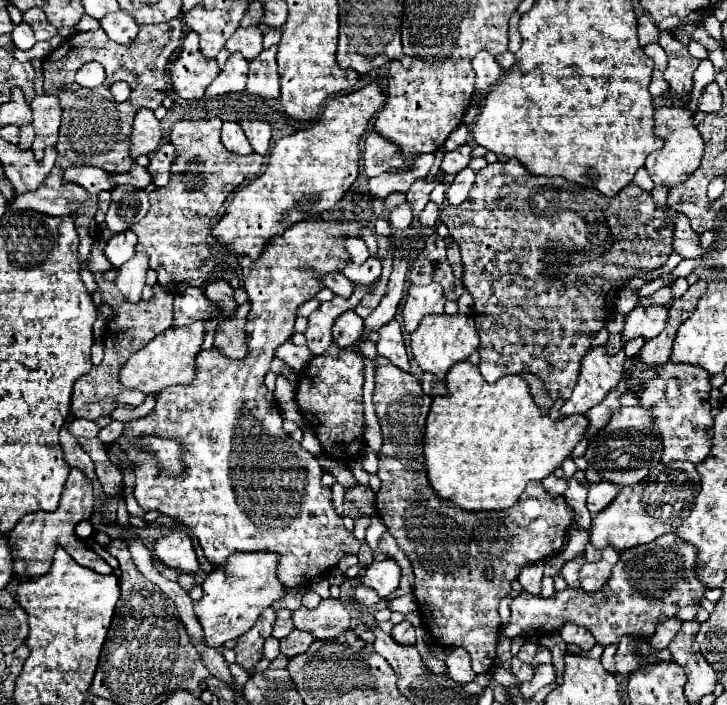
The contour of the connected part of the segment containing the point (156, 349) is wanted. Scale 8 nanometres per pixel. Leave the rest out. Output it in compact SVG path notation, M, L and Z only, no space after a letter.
M194 321L190 327L168 329L156 335L146 347L136 351L120 371L120 383L126 389L138 389L144 395L158 395L162 389L172 385L190 385L194 377L194 359L202 349L204 321Z

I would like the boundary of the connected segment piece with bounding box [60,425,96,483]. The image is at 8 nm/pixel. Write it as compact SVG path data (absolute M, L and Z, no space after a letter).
M64 425L62 431L60 431L60 445L62 445L62 451L64 451L64 461L68 463L68 467L76 467L76 469L82 469L82 473L86 473L86 479L90 483L94 483L96 475L94 475L94 463L92 459L88 457L88 453L78 445L76 437L72 437L68 433L68 427Z

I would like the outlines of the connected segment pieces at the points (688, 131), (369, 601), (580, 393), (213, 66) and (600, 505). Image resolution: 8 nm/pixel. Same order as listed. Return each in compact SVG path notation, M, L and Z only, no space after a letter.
M658 107L654 109L656 119L656 133L664 139L664 147L646 159L646 169L656 185L680 185L688 179L692 171L698 169L700 159L704 155L704 141L694 125L694 113L686 107Z
M358 585L350 597L352 597L358 605L364 605L364 607L370 607L370 605L378 603L378 595L374 593L374 589L364 587L364 585Z
M594 347L590 349L582 359L582 373L580 379L570 395L570 399L562 405L560 415L584 415L588 413L606 393L610 393L622 379L626 355L616 353L610 357L606 353L606 347Z
M188 33L182 41L182 51L178 59L170 65L172 89L178 97L192 101L202 99L206 87L218 77L220 67L214 59L202 57L198 49L198 35Z
M600 481L590 485L588 489L588 511L592 515L598 515L602 509L606 509L606 505L610 505L610 501L614 501L614 497L618 495L618 485L610 485L608 481Z

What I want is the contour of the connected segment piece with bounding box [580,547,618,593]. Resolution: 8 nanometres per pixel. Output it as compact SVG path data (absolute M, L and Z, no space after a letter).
M606 547L602 551L602 559L598 563L584 563L580 569L580 587L586 593L596 593L606 585L614 563L618 561L618 551L614 547Z

